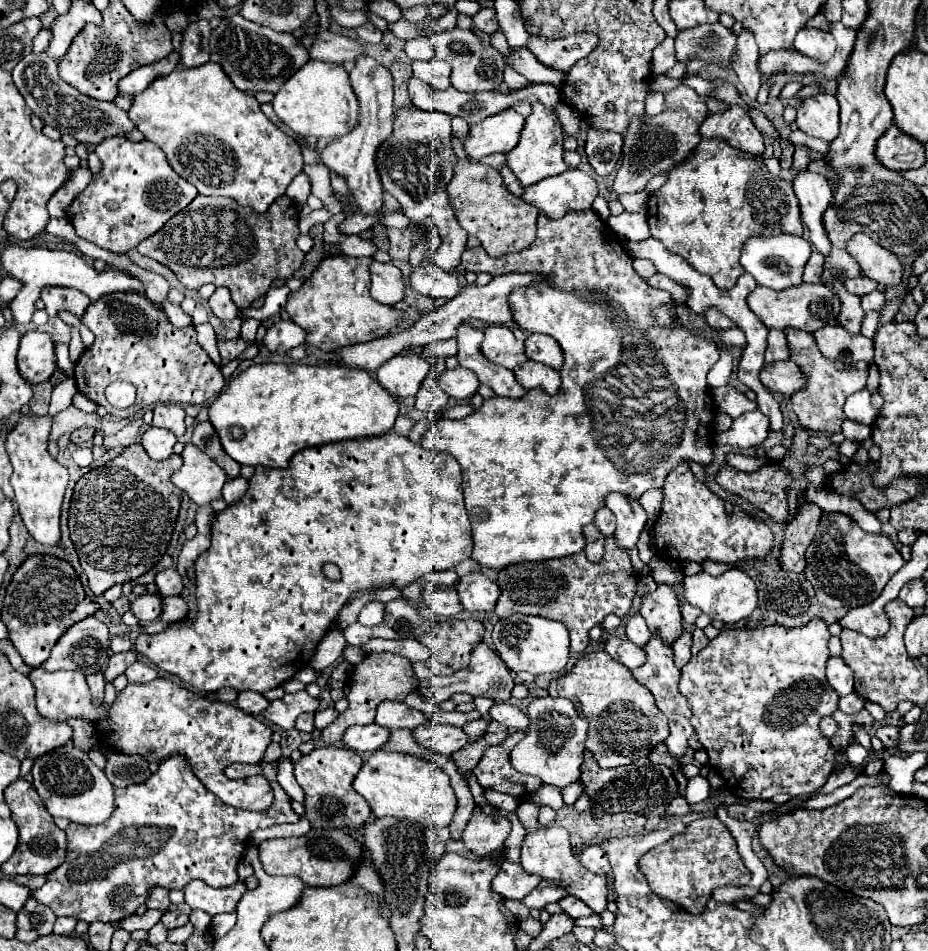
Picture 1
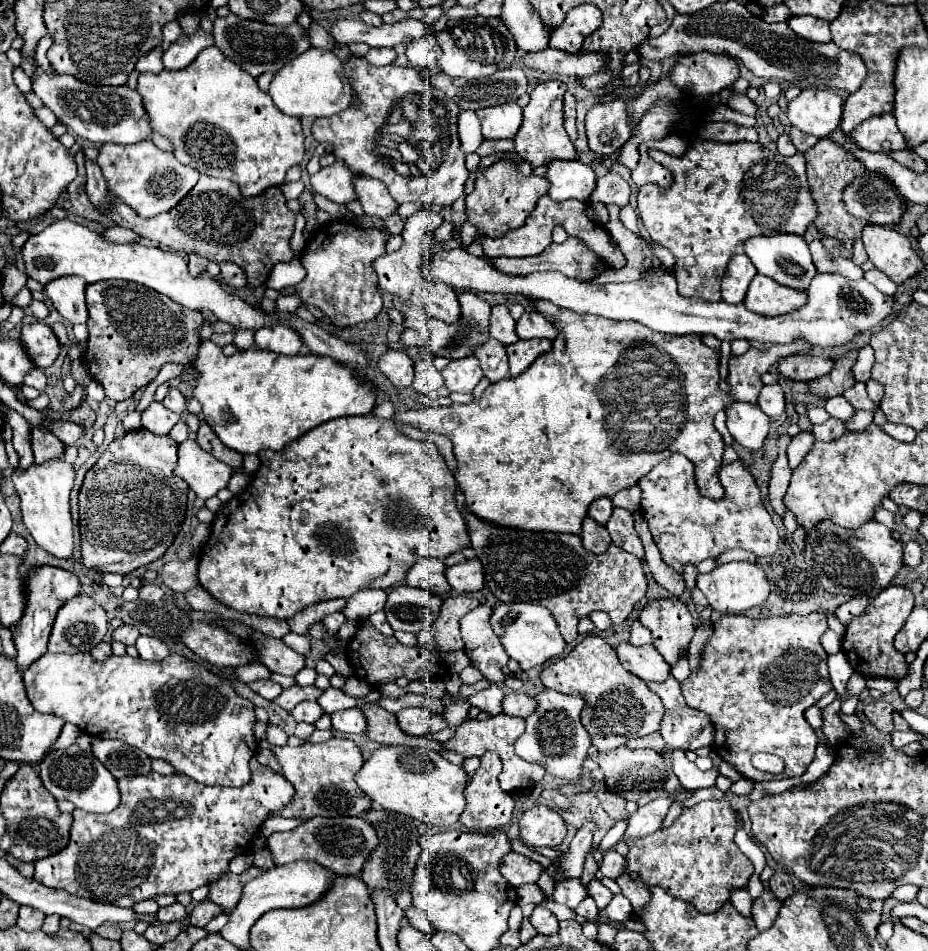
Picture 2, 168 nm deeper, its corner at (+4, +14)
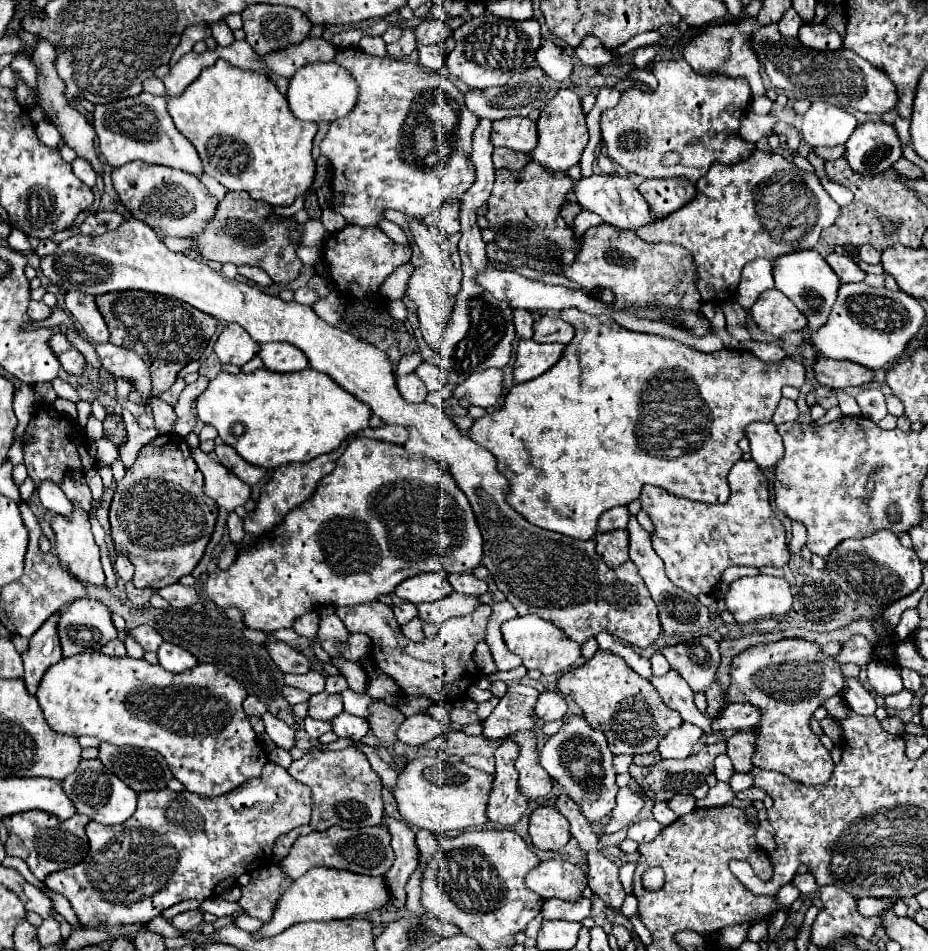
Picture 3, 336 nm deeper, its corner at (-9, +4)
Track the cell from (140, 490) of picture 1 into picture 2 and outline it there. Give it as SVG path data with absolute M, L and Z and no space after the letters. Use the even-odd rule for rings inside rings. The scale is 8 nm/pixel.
M135 430L123 438L115 438L97 464L87 472L83 488L79 492L79 524L81 524L81 552L83 564L99 572L115 572L121 576L131 574L139 566L147 566L159 560L165 550L173 544L187 510L187 490L189 486L175 474L177 442L171 436L155 436L147 430Z

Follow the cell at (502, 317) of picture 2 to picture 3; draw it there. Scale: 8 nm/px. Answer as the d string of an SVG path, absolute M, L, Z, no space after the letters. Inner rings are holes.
M514 310L514 326L516 326L516 336L520 340L532 338L532 316L528 310Z

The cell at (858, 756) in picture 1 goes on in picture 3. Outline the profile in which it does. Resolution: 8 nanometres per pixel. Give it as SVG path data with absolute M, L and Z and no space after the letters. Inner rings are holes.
M846 678L844 700L846 700L846 706L850 710L854 710L856 714L862 714L862 716L870 716L876 710L874 696L856 678Z

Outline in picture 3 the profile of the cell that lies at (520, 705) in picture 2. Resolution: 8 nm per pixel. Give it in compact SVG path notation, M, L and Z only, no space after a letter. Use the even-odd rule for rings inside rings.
M542 692L536 708L534 708L536 716L544 722L552 722L552 720L562 720L568 712L568 704L564 698L558 696L558 692Z

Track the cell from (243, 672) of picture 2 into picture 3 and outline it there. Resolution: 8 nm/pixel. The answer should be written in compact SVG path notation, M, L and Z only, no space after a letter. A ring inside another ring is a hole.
M308 672L302 676L296 674L284 674L284 686L306 690L308 694L318 694L324 690L324 676L318 672Z

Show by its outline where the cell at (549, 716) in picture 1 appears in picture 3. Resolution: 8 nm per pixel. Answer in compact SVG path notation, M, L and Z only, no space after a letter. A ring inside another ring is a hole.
M566 716L562 728L548 738L540 752L540 766L568 792L580 806L582 814L592 820L602 820L616 804L616 774L612 768L612 752L600 730L592 728L582 716Z

